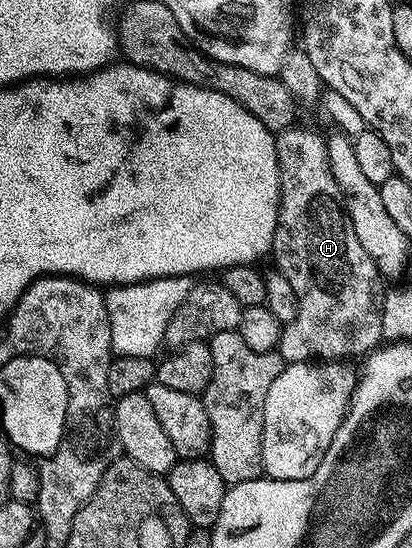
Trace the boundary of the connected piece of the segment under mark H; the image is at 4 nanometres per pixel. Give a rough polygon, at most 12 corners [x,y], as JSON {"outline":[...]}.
{"outline":[[276,135],[285,364],[367,356],[382,276],[325,136]]}

